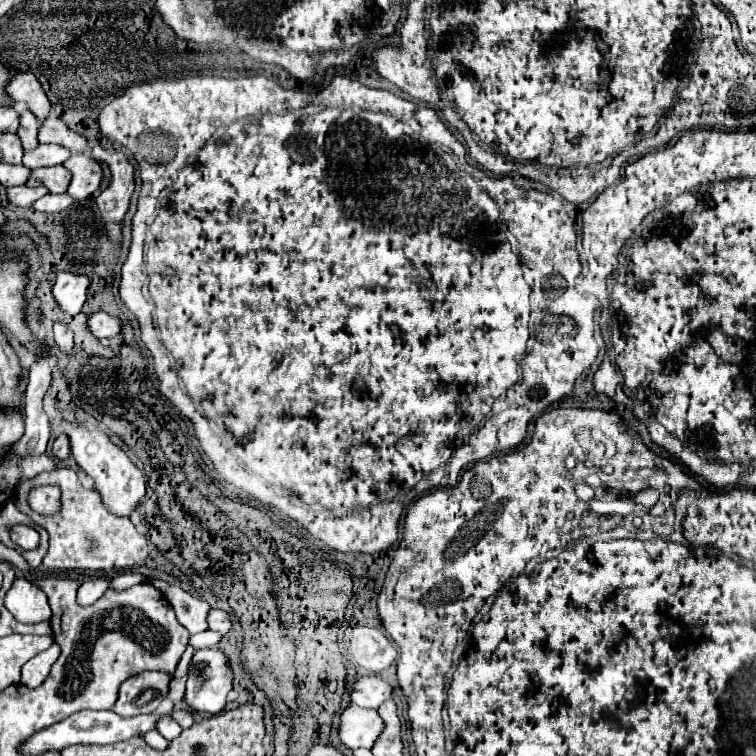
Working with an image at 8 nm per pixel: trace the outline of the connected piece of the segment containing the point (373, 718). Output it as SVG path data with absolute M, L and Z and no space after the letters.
M352 703L340 715L340 739L348 749L372 749L380 731L384 731L384 721L374 709L362 709Z

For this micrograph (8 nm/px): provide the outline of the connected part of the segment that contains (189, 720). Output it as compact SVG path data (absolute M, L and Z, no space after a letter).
M172 709L172 719L174 719L182 729L192 727L192 723L194 723L192 711L188 711L188 709Z

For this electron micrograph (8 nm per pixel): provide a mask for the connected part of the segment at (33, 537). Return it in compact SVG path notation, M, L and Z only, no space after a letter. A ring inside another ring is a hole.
M12 525L10 527L10 539L22 549L34 549L40 541L40 535L28 525Z

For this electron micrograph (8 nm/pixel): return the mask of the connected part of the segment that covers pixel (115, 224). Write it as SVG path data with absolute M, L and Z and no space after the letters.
M122 151L110 155L108 167L112 171L112 183L104 189L96 203L102 215L102 223L108 229L108 235L114 243L122 243L122 219L128 211L130 197L134 193L134 165Z

